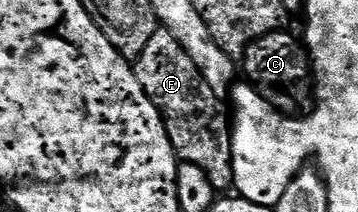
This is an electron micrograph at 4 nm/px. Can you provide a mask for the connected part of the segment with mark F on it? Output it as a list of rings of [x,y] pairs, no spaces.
[[[158,29],[154,37],[150,37],[146,49],[142,49],[142,53],[135,59],[134,70],[146,97],[150,97],[150,101],[154,101],[154,105],[160,110],[172,147],[176,151],[177,160],[198,165],[212,178],[212,184],[217,193],[227,192],[224,190],[232,187],[234,177],[232,168],[233,124],[230,122],[229,112],[228,115],[224,112],[225,104],[214,93],[214,89],[206,85],[206,77],[198,73],[198,65],[190,61],[190,53],[186,53],[186,49],[182,49],[182,45],[174,41],[174,33]]]

